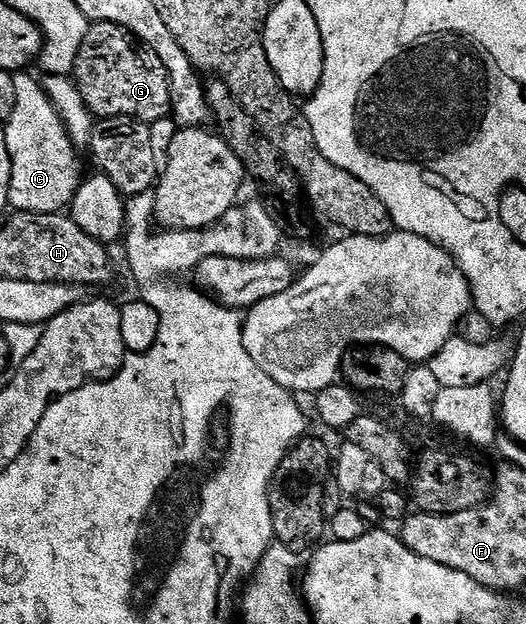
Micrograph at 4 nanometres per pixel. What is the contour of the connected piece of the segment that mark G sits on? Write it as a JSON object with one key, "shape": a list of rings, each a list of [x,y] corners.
{"shape":[[[90,23],[76,54],[72,82],[78,86],[90,114],[98,119],[125,117],[153,124],[171,114],[170,75],[160,57],[128,28],[115,23]]]}

